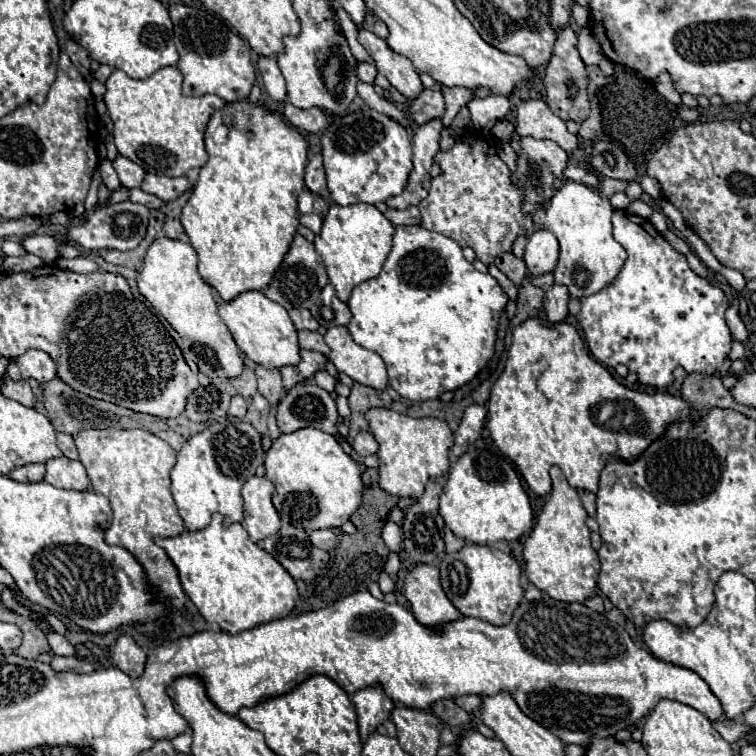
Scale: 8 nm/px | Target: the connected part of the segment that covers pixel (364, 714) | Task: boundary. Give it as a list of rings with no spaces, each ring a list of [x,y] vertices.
[[[368,686],[358,690],[356,694],[350,696],[356,716],[358,716],[358,726],[360,726],[360,738],[366,740],[368,734],[376,732],[378,724],[382,724],[386,718],[390,718],[394,710],[394,700],[390,700],[380,686]]]

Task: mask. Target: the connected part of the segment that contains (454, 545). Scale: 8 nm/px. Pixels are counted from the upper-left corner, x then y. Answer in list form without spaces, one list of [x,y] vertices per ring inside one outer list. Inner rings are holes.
[[[446,528],[446,532],[444,532],[444,542],[446,542],[446,552],[458,552],[460,548],[464,548],[464,544],[468,544],[468,542],[464,542],[462,538],[454,536],[454,532],[448,530],[448,528]]]

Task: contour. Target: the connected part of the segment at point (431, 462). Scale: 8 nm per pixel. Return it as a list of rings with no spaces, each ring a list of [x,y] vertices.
[[[372,408],[366,412],[366,418],[370,422],[370,432],[378,442],[378,484],[384,492],[398,496],[398,498],[420,498],[424,494],[424,486],[430,478],[436,476],[444,476],[450,470],[450,448],[452,448],[452,432],[448,428],[446,422],[438,420],[438,418],[410,418],[404,414],[398,414],[394,410],[386,410],[386,408]]]

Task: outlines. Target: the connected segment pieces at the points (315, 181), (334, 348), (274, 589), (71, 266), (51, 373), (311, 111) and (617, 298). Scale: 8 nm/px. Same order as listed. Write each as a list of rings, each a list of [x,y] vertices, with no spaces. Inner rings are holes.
[[[314,154],[306,166],[306,186],[308,190],[312,190],[314,194],[322,196],[322,198],[330,198],[330,192],[326,188],[326,172],[322,166],[322,154]]]
[[[344,326],[330,328],[324,340],[330,346],[328,360],[338,368],[338,372],[348,374],[354,382],[376,390],[384,390],[388,386],[384,360],[376,352],[356,344],[350,338],[348,328]]]
[[[214,514],[212,522],[204,530],[184,532],[176,538],[156,538],[156,544],[164,548],[170,560],[176,564],[184,592],[194,602],[204,620],[216,622],[226,634],[240,634],[262,622],[286,618],[296,606],[298,588],[292,576],[288,576],[288,572],[284,572],[284,568],[280,568],[280,564],[276,564],[276,560],[268,556],[268,552],[264,552],[248,538],[248,532],[242,528],[242,524],[230,524],[228,528],[224,528],[220,514]]]
[[[60,258],[58,260],[58,268],[80,272],[80,274],[88,274],[88,272],[96,272],[98,270],[98,264],[92,262],[92,260],[88,260],[88,258],[74,258],[74,260]]]
[[[28,350],[26,354],[18,356],[8,364],[6,376],[10,380],[38,380],[38,382],[48,382],[56,376],[56,364],[46,352],[40,350]]]
[[[286,102],[284,106],[284,118],[300,132],[324,132],[330,126],[330,118],[320,110],[320,108],[308,108],[308,110],[300,110],[296,106],[292,106],[290,102]]]
[[[616,210],[612,216],[612,226],[614,240],[622,244],[622,248],[628,252],[628,258],[612,286],[580,300],[582,308],[576,316],[578,324],[584,330],[592,356],[608,368],[624,364],[630,372],[638,374],[638,380],[642,384],[656,388],[664,388],[674,382],[672,372],[676,366],[682,366],[686,372],[700,372],[706,376],[718,372],[732,344],[732,336],[724,320],[724,312],[728,308],[726,294],[720,288],[712,286],[706,278],[698,276],[688,266],[686,256],[678,254],[654,230],[650,220],[630,214],[626,210]]]

